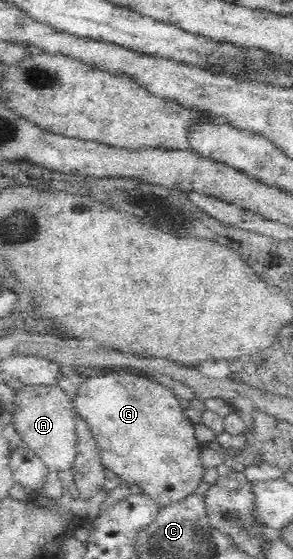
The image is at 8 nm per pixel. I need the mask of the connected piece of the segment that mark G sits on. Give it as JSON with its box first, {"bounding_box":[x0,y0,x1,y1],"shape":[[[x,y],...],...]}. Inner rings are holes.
{"bounding_box":[73,373,206,506],"shape":[[[132,373],[92,376],[79,384],[73,402],[75,412],[87,419],[90,424],[105,467],[111,469],[126,483],[136,487],[139,492],[151,497],[159,506],[178,503],[192,495],[194,489],[202,483],[206,467],[200,458],[200,449],[204,445],[196,439],[194,425],[178,404],[178,398],[174,396],[172,387],[162,386],[155,380],[135,376]]]}

